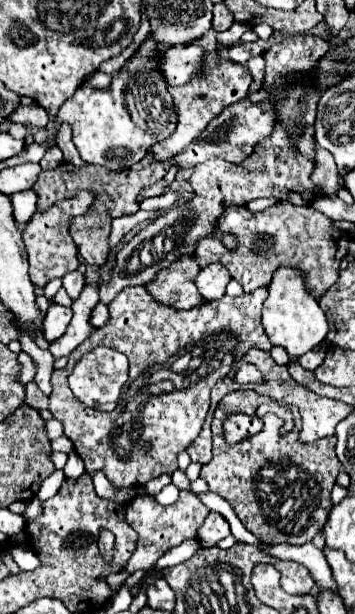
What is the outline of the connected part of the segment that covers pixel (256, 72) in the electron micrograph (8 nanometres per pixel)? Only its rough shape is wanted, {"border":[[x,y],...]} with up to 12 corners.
{"border":[[251,58],[247,62],[253,80],[263,82],[265,58]]}

